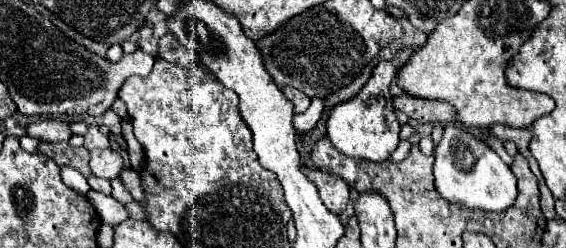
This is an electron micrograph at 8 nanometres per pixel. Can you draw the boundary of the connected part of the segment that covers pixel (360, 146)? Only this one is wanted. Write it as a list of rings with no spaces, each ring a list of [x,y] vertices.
[[[401,50],[399,58],[393,62],[381,60],[367,84],[351,100],[337,104],[327,120],[327,136],[331,144],[349,158],[363,158],[369,162],[383,162],[399,144],[399,122],[393,112],[393,98],[389,94],[389,84],[395,78],[397,66],[403,66],[411,50]]]

